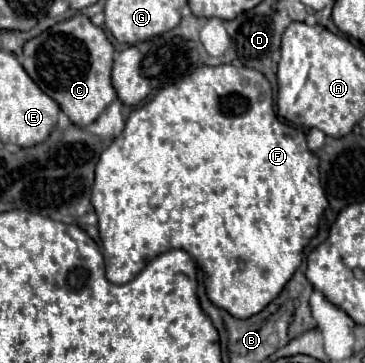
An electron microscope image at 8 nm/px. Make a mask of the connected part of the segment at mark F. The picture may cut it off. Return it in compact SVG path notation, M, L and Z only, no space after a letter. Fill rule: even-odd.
M202 65L182 77L178 83L172 83L164 89L160 89L154 99L136 111L130 113L124 131L118 135L118 139L112 141L112 145L100 155L100 161L96 165L96 181L92 187L92 205L98 215L98 227L102 237L102 253L106 263L106 279L112 283L128 283L134 279L148 261L152 261L156 255L168 251L168 243L172 249L184 249L190 253L196 263L206 273L206 291L210 301L216 307L226 309L230 315L238 319L246 319L250 315L260 313L286 285L286 281L294 275L298 265L302 263L302 249L308 245L308 241L318 231L318 219L328 207L324 189L320 185L320 173L318 173L318 157L308 151L306 139L302 131L296 131L284 123L280 123L274 115L274 97L268 85L268 79L258 73L258 81L248 79L248 73L244 69L238 69L234 65Z

